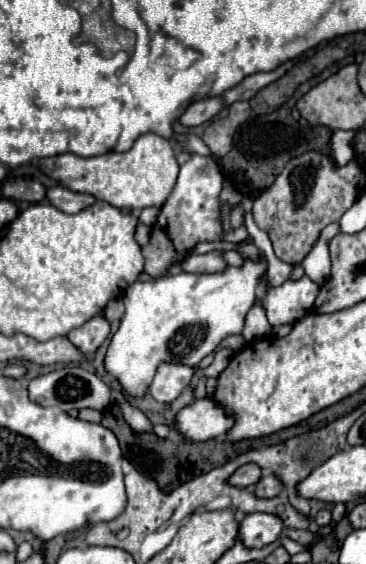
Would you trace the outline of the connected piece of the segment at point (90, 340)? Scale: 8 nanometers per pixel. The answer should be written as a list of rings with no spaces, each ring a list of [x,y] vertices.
[[[101,314],[101,316],[95,316],[91,320],[87,320],[83,326],[71,330],[67,334],[67,338],[85,354],[95,354],[95,350],[105,342],[105,338],[109,336],[109,330],[111,330],[111,324],[109,320]]]

